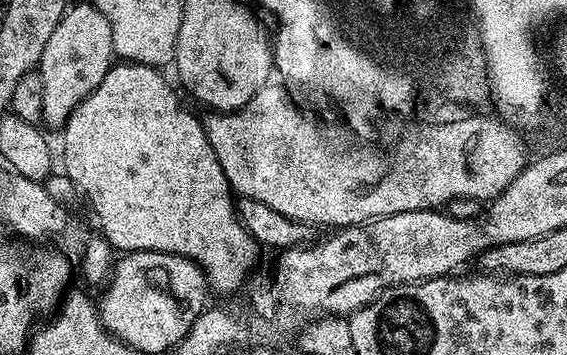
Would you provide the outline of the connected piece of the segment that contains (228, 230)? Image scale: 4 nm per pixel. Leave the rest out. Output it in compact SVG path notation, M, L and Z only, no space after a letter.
M118 62L110 67L108 74L104 74L104 82L76 106L76 110L66 119L61 129L62 156L60 152L60 164L66 167L66 176L71 180L69 183L75 189L86 192L94 212L98 215L98 224L101 235L110 243L111 248L119 253L127 252L171 252L177 256L183 256L198 265L206 276L207 285L218 292L234 292L246 280L246 275L258 264L258 252L260 245L248 234L248 230L240 222L236 207L236 196L232 191L228 178L224 178L224 170L220 170L220 158L216 158L216 150L212 150L209 138L206 137L206 129L201 119L197 120L188 109L182 105L178 97L179 89L169 84L162 77L163 73L156 68L149 68L147 64L132 64L129 62Z

